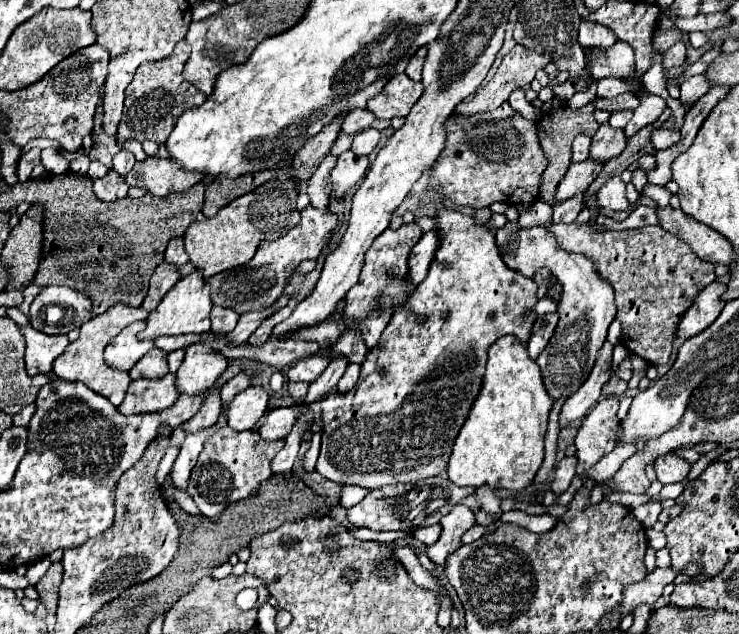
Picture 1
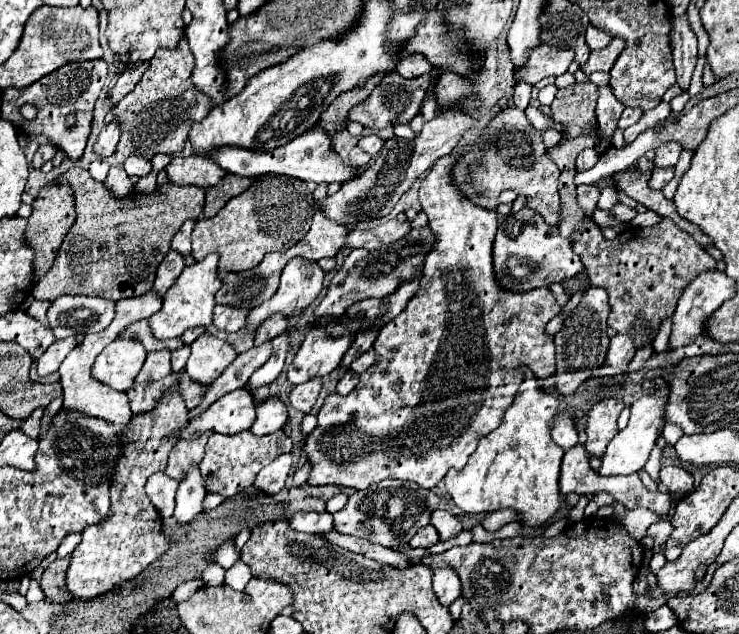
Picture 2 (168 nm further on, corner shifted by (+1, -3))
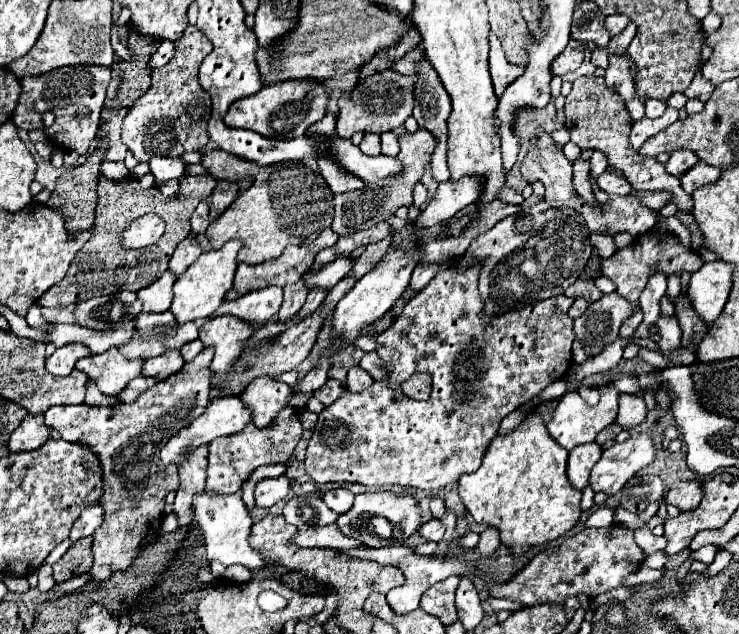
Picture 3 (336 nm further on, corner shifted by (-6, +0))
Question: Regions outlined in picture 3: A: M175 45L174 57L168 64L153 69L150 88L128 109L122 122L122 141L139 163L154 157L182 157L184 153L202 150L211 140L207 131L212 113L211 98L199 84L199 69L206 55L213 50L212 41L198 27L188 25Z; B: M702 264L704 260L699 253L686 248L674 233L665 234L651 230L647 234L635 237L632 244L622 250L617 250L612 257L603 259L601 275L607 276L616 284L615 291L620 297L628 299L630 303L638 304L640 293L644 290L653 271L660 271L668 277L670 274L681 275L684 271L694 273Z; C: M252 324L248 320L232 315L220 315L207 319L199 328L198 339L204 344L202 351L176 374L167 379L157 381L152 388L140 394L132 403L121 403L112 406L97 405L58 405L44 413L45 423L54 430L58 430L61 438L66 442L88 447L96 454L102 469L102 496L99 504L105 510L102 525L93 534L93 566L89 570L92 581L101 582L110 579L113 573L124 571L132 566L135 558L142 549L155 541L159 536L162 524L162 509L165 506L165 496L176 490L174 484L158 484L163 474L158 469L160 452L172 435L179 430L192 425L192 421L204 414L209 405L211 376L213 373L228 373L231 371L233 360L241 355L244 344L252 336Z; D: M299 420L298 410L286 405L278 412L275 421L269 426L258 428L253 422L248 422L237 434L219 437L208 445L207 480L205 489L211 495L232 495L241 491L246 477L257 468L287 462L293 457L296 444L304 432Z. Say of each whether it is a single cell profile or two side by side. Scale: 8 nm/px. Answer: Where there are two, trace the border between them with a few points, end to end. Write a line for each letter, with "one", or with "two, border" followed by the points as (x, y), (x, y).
A: one
B: one
C: two, border (205, 347), (210, 346), (214, 350), (209, 365), (213, 372)
D: one

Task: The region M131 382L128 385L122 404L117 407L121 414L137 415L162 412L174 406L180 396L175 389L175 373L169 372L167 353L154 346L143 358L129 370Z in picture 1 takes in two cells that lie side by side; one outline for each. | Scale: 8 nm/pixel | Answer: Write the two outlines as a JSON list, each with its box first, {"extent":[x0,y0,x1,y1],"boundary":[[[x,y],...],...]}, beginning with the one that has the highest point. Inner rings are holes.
[{"extent":[129,346,169,380],"boundary":[[[154,346],[143,358],[129,370],[131,380],[162,378],[169,373],[167,353]]]},{"extent":[117,373,180,415],"boundary":[[[175,373],[162,378],[131,380],[122,404],[117,407],[121,414],[137,415],[162,412],[174,406],[180,396],[175,389]]]}]

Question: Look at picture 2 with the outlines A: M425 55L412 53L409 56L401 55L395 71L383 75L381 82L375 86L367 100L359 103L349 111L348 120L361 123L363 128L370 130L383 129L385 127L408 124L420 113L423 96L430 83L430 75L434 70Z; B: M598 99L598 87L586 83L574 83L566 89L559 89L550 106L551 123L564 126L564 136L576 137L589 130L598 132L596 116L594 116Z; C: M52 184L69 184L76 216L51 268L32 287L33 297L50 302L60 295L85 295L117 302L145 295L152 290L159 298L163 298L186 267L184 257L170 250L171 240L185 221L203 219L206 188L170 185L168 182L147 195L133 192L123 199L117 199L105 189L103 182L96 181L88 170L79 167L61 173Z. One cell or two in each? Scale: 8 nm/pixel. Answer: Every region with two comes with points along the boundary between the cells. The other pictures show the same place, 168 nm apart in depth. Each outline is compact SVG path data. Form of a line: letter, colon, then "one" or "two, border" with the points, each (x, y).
A: two, border (394, 71), (406, 78), (415, 78), (421, 74), (427, 74)
B: one
C: two, border (170, 250), (156, 268), (152, 290)

